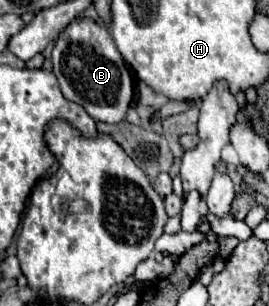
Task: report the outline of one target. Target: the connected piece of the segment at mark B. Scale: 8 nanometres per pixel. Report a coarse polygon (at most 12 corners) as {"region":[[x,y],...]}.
{"region":[[76,17],[52,49],[66,99],[126,117],[134,87],[108,25]]}

